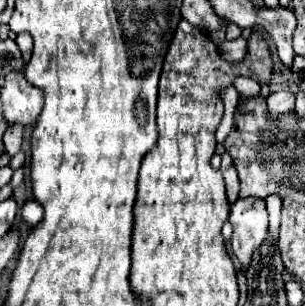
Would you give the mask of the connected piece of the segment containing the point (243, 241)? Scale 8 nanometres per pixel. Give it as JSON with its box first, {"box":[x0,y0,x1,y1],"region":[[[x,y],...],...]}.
{"box":[230,198,268,266],"region":[[[238,198],[232,204],[230,210],[230,224],[234,228],[232,234],[232,252],[236,254],[236,258],[246,266],[250,262],[250,256],[256,248],[262,246],[266,232],[268,232],[268,212],[266,212],[266,202],[262,198]]]}

